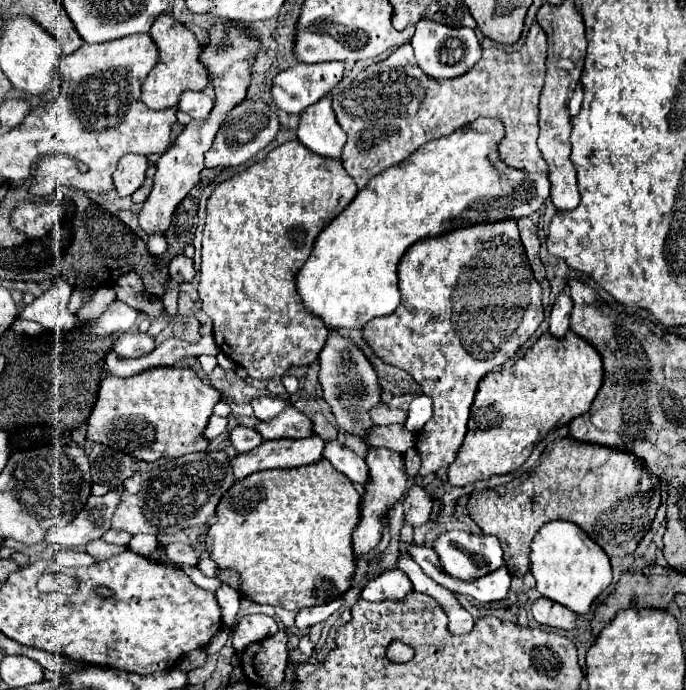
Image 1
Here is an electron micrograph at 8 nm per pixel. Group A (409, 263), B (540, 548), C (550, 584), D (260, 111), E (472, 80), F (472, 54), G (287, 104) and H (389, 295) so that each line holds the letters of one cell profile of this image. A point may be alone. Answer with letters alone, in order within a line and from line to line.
A
B C
D
E
F
G
H

